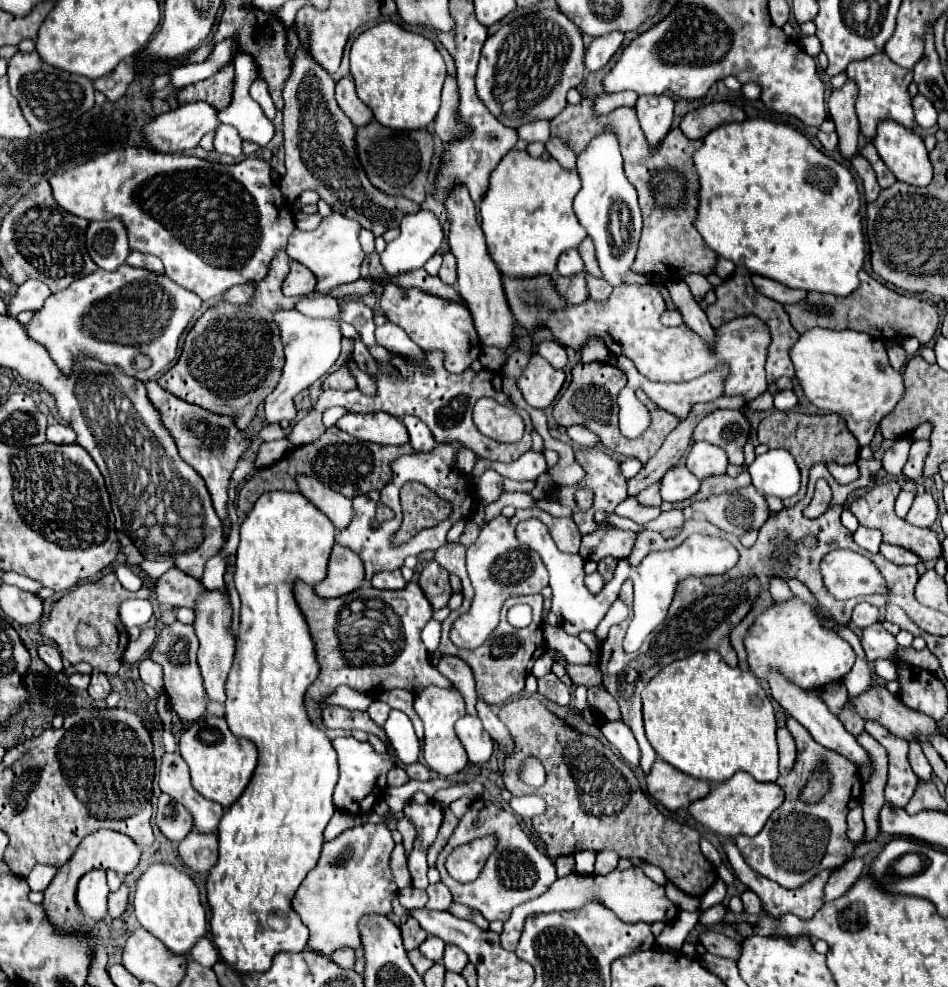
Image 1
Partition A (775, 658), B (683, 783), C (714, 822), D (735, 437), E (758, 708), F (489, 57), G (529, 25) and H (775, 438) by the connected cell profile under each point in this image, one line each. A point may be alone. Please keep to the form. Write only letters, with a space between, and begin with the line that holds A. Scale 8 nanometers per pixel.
A
B
C
D
E
F G
H

